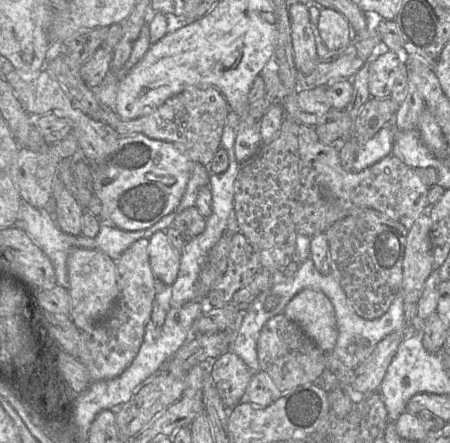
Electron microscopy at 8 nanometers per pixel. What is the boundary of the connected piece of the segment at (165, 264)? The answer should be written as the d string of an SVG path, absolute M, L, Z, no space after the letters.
M164 230L155 232L149 238L148 252L150 267L156 279L171 286L177 278L181 252L171 245Z

